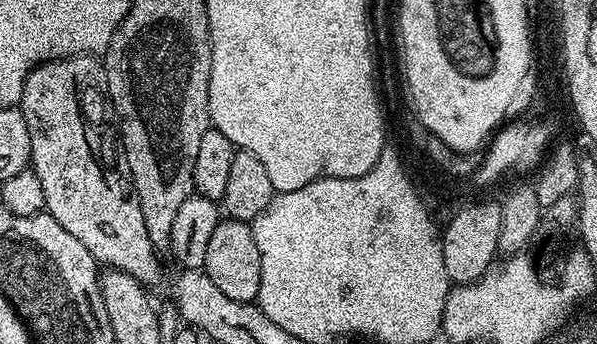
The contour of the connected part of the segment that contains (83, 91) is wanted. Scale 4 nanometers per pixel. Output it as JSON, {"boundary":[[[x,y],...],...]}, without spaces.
{"boundary":[[[90,54],[64,56],[62,60],[38,64],[25,79],[19,107],[23,118],[27,118],[27,134],[31,134],[31,167],[35,174],[39,174],[39,182],[43,182],[45,211],[63,226],[63,230],[67,230],[67,234],[79,238],[79,242],[87,246],[98,265],[123,270],[141,284],[152,286],[161,276],[161,260],[147,234],[143,206],[129,175],[119,124],[113,105],[109,103],[104,63]]]}

